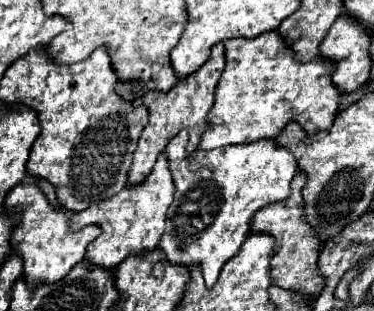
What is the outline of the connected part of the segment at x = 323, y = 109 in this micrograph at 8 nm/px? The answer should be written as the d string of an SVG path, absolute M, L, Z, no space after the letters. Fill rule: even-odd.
M277 32L259 34L259 38L233 38L231 42L225 42L225 70L215 90L215 104L207 114L207 130L201 134L199 150L213 150L227 144L247 144L263 138L273 140L291 120L303 126L309 136L321 130L329 130L341 100L341 92L331 82L333 66L333 62L327 62L323 58L301 64L293 58L291 48L285 46L283 38Z

